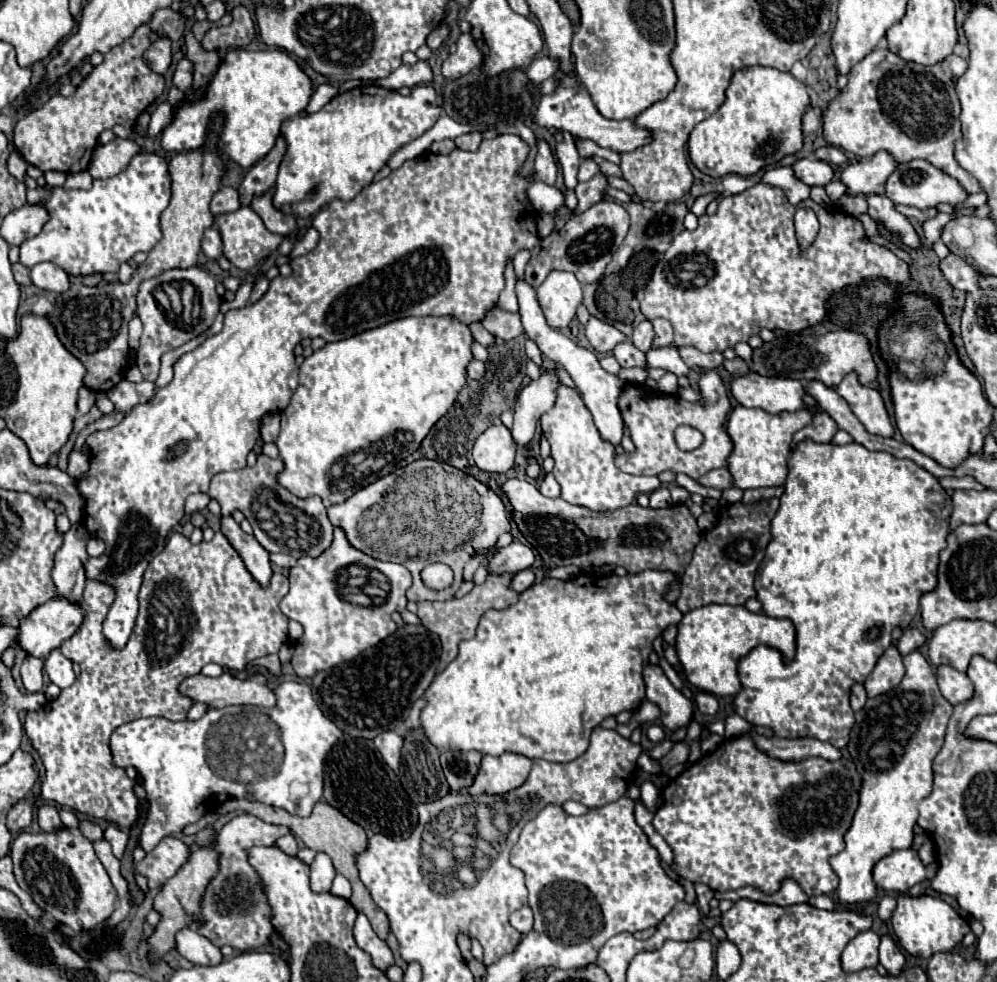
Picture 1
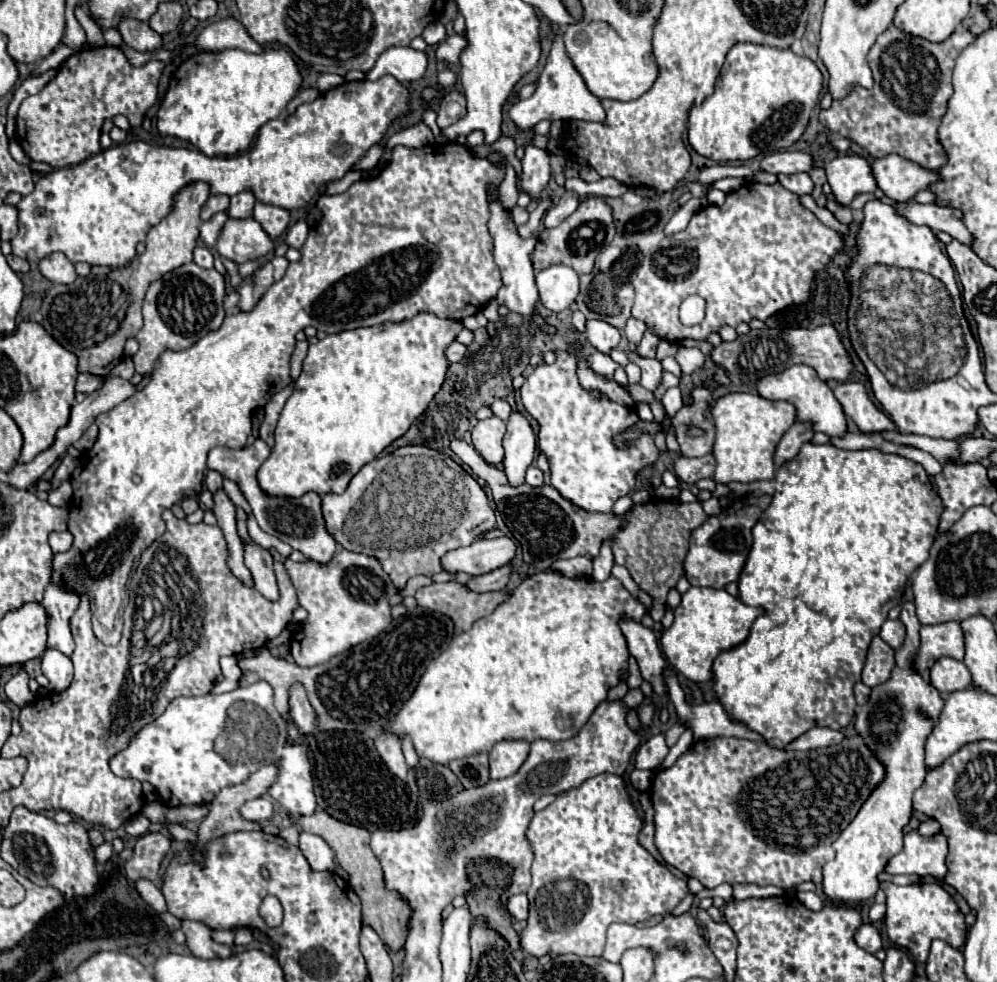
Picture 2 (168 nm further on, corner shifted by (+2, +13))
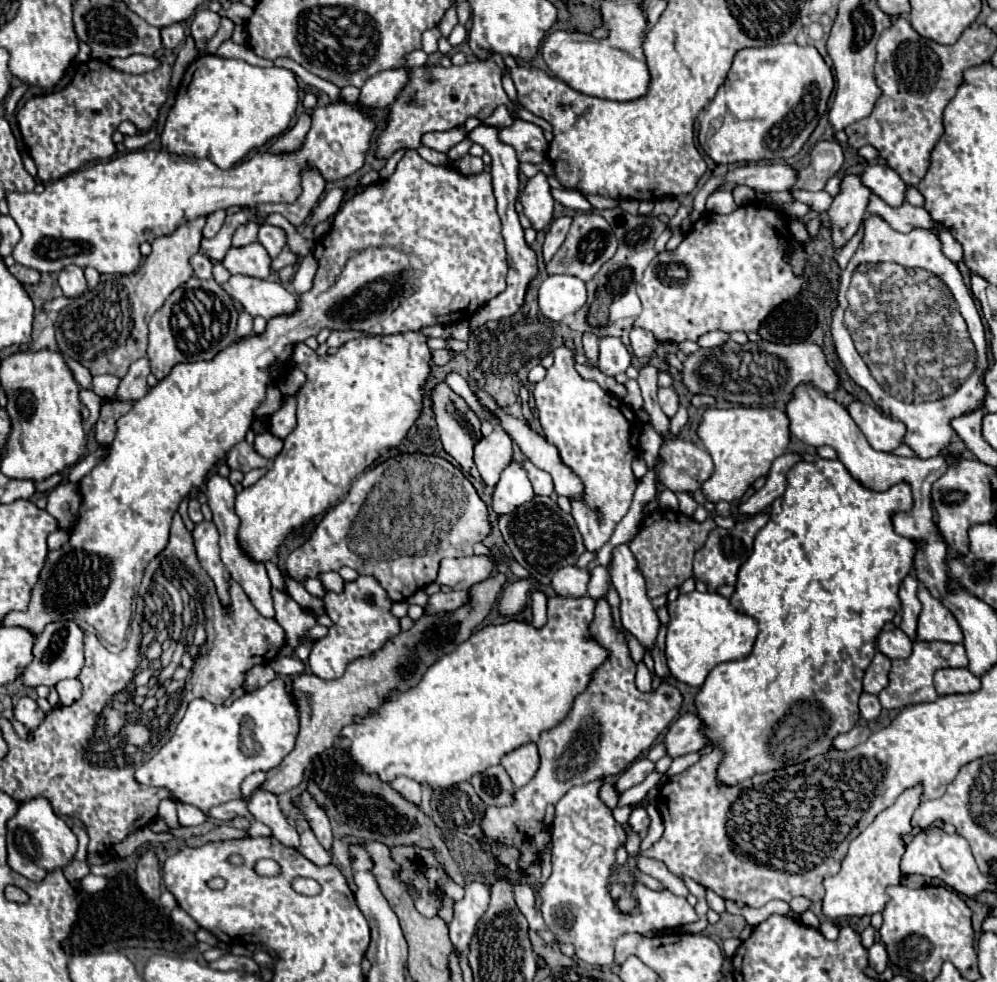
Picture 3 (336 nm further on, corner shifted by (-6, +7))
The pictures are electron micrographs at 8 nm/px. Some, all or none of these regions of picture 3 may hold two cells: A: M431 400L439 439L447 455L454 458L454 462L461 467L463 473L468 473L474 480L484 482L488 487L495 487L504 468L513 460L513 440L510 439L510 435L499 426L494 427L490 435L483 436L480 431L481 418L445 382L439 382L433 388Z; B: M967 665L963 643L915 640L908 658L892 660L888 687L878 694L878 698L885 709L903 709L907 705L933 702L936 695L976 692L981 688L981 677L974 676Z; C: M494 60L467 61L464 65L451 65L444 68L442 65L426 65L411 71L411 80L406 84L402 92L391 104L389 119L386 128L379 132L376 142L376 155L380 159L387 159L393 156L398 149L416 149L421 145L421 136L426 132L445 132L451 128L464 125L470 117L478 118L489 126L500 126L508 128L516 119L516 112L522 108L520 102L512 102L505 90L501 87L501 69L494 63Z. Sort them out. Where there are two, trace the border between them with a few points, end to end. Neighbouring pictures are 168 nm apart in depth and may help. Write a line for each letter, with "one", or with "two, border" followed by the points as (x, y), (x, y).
A: two, border (483, 436), (473, 447), (472, 455), (483, 481)
B: two, border (966, 667), (942, 667), (938, 669), (932, 678), (936, 694)
C: two, border (513, 119), (501, 103), (482, 121)

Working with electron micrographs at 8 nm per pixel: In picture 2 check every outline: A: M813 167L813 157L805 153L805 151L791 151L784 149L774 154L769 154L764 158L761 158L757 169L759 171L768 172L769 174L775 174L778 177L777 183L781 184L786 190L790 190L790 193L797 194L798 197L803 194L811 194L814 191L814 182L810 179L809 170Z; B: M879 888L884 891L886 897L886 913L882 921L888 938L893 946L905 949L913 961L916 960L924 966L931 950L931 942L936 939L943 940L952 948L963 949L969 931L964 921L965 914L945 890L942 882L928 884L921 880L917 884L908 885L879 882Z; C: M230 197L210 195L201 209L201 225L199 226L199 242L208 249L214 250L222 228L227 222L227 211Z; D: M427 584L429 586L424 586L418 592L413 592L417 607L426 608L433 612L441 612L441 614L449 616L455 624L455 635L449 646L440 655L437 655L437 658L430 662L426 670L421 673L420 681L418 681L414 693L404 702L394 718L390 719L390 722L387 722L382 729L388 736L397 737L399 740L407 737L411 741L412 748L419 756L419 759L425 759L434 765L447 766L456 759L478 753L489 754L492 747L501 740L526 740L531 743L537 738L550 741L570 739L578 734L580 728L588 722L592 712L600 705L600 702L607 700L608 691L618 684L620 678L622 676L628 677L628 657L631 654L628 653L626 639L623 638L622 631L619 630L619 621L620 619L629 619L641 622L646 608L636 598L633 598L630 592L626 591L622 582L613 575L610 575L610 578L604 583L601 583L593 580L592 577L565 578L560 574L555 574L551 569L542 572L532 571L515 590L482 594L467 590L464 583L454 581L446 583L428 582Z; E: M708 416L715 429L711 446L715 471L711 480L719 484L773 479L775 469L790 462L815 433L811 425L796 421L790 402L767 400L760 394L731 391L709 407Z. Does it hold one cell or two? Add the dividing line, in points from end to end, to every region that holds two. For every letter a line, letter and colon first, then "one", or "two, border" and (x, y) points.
A: two, border (808, 173), (803, 171), (791, 174), (780, 173), (777, 176)
B: one
C: two, border (226, 211), (217, 211), (211, 217), (201, 221)
D: two, border (508, 592), (507, 596), (488, 615), (478, 619), (467, 630), (455, 634)
E: two, border (796, 421), (781, 436), (774, 447), (773, 463), (776, 467)

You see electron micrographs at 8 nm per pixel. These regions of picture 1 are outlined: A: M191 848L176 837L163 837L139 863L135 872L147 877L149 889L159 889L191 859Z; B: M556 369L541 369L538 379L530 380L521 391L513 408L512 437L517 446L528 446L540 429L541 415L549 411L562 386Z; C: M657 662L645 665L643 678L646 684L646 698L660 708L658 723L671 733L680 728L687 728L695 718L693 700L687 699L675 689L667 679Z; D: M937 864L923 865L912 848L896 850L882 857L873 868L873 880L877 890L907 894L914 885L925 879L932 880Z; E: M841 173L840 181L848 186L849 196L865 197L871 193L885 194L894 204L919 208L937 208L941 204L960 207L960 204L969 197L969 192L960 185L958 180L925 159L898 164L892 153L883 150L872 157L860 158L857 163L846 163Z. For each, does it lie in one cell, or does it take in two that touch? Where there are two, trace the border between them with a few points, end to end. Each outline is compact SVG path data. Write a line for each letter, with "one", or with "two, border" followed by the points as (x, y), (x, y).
A: one
B: one
C: one
D: one
E: two, border (898, 164), (884, 183), (885, 193)

